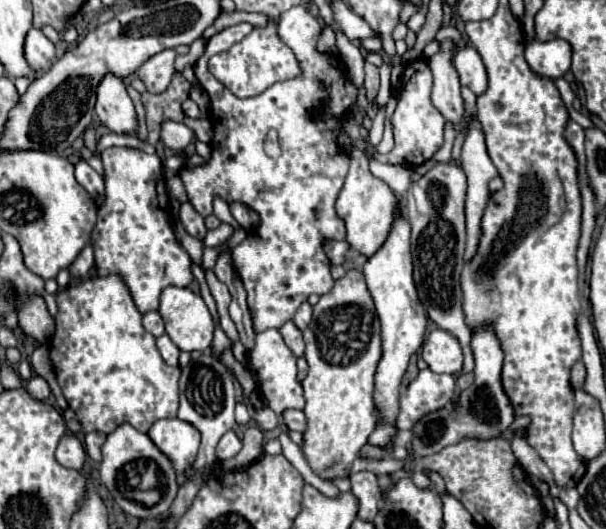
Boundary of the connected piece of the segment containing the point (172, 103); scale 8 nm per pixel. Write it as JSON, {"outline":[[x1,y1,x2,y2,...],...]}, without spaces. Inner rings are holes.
{"outline":[[175,72,169,88,161,94,151,94,151,92,143,92,143,104,147,110,147,130,149,130,149,144,157,144,159,140,159,132,161,132,161,124,167,120,175,120,181,122,183,120,183,112,181,112,181,102,189,96,189,88,191,84,183,78,181,72]]}

